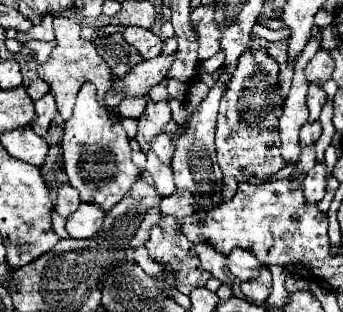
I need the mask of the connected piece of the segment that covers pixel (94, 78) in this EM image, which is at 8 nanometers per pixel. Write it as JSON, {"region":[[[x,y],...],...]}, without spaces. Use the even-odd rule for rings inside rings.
{"region":[[[56,17],[54,19],[54,33],[56,33],[56,41],[58,45],[52,49],[50,57],[46,63],[42,63],[38,67],[38,75],[40,79],[44,79],[50,89],[52,89],[52,95],[56,99],[56,105],[58,105],[58,111],[62,115],[64,121],[70,119],[72,115],[72,109],[74,109],[74,101],[76,101],[76,93],[80,91],[80,87],[90,81],[96,85],[96,93],[98,93],[98,99],[104,101],[104,95],[110,91],[112,87],[112,81],[114,81],[114,73],[112,69],[108,67],[108,63],[104,59],[100,59],[100,55],[96,53],[94,45],[84,41],[80,37],[80,23],[76,19],[68,19],[68,17]]]}

